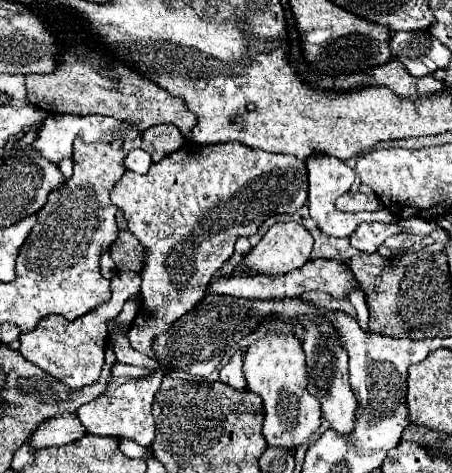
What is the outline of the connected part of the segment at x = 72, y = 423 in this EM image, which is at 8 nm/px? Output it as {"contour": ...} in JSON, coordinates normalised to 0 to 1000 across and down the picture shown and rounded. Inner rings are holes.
{"contour":[[[137,877],[111,890],[97,890],[62,937],[80,949],[115,945],[115,941],[150,941],[181,928],[186,915],[190,907],[181,907],[181,894],[173,890],[168,877]]]}

